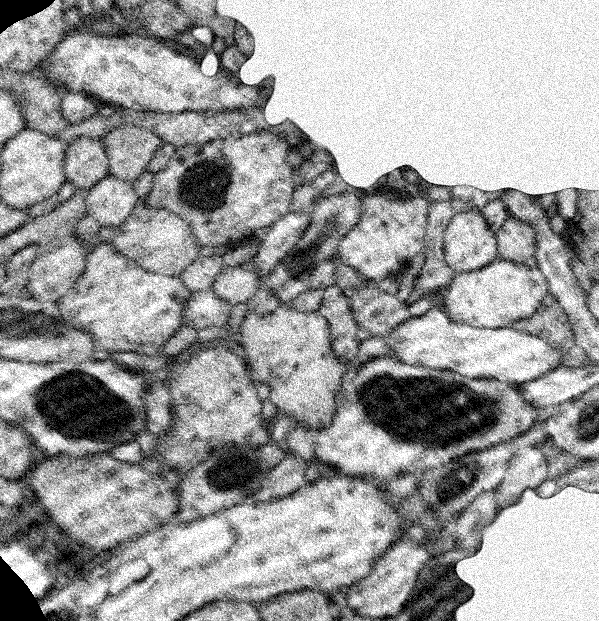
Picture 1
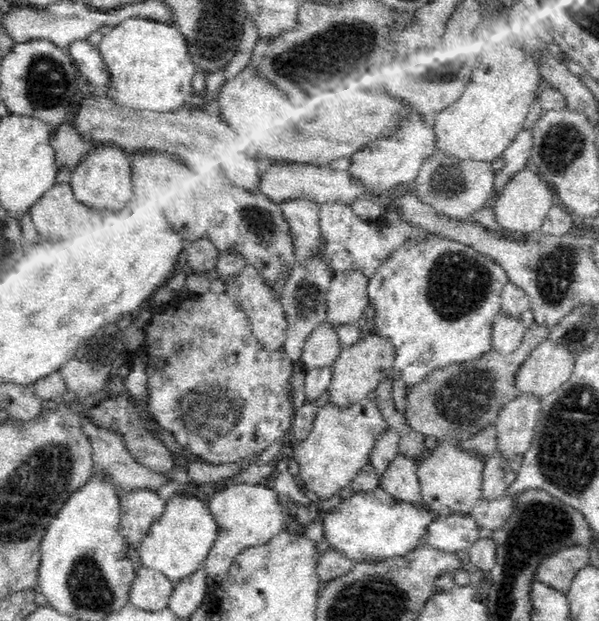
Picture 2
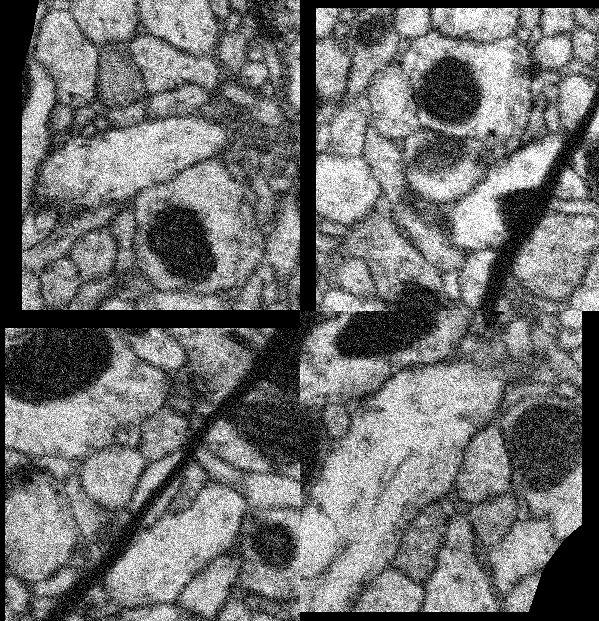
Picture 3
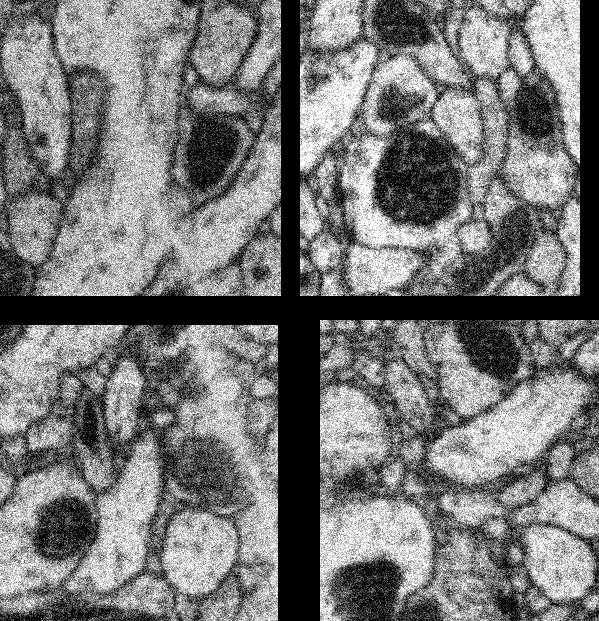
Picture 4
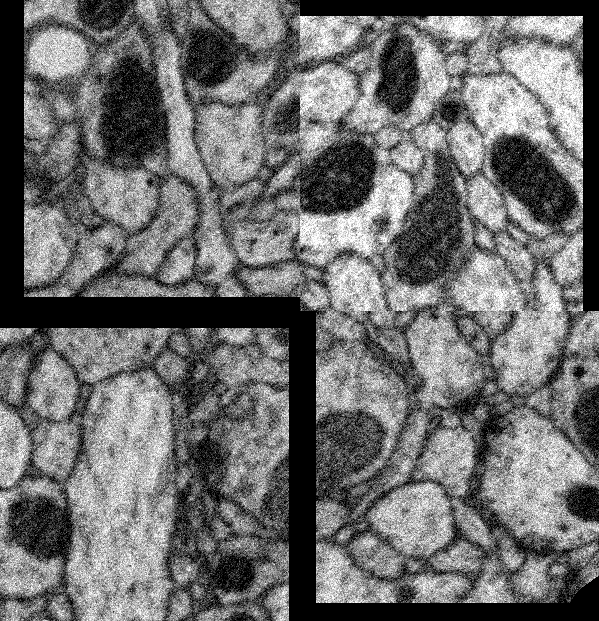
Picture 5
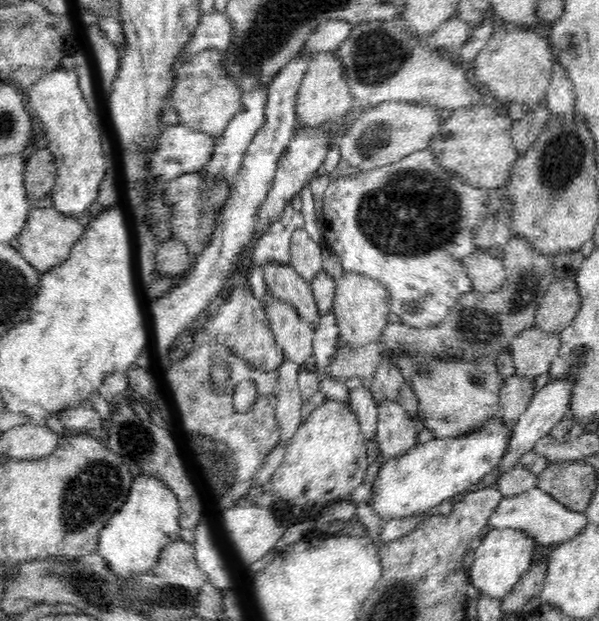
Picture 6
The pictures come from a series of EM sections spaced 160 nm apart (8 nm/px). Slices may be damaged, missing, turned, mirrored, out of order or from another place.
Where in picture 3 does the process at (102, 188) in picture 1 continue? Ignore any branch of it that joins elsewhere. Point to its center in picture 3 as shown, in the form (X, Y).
(410, 17)

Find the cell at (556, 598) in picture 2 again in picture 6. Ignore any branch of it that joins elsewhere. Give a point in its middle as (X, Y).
(543, 519)

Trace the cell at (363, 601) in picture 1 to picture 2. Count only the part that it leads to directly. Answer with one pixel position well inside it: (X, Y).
(58, 213)

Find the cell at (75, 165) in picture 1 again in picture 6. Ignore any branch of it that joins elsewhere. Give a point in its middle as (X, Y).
(559, 307)

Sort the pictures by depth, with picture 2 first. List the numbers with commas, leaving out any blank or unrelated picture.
2, 5, 6, 4, 3, 1

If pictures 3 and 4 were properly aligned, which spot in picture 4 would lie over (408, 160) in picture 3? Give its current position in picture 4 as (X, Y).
(436, 74)

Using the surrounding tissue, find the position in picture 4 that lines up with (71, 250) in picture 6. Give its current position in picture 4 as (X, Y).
(58, 253)

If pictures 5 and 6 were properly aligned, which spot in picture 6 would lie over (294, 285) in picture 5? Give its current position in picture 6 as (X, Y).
(278, 290)

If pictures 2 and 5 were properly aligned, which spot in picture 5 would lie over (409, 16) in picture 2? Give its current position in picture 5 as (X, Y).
(143, 37)

